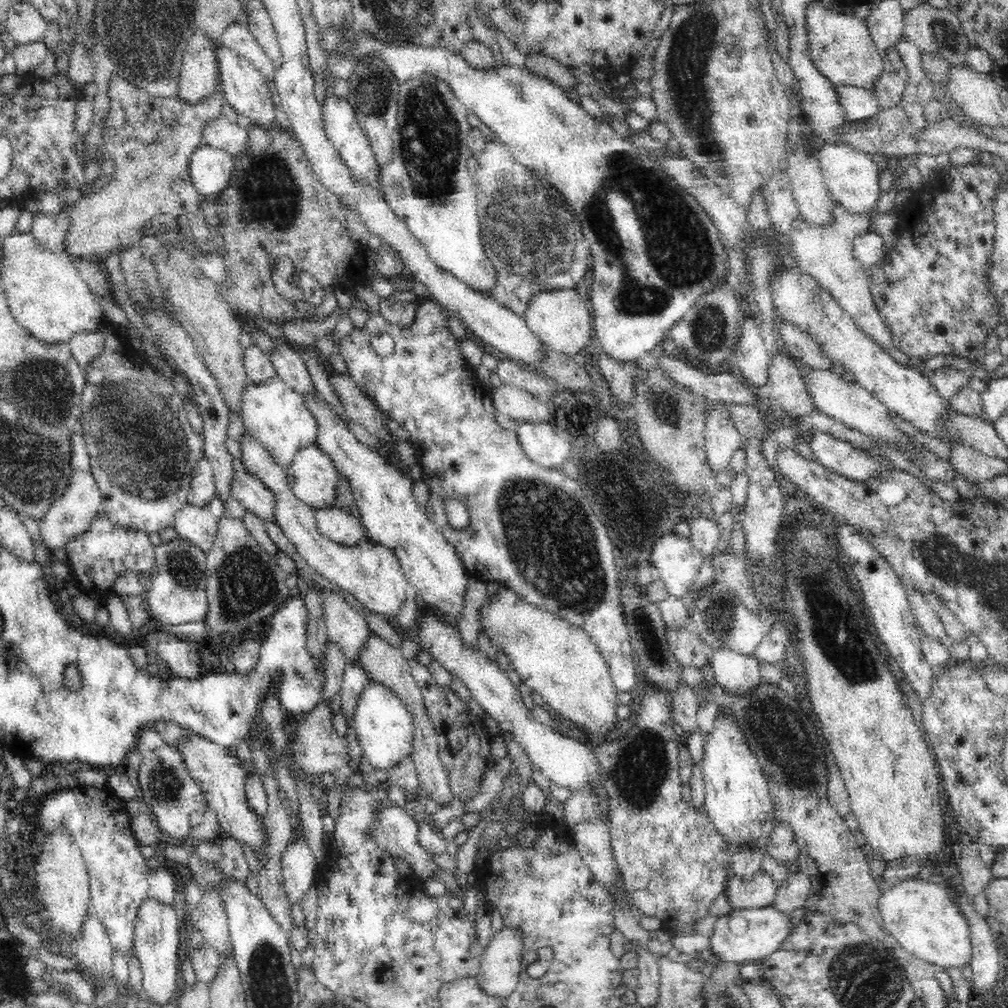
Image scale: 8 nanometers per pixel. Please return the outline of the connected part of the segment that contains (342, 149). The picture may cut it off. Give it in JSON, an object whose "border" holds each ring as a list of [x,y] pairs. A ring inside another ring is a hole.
{"border":[[[332,93],[325,95],[321,109],[324,115],[323,123],[327,138],[336,147],[344,162],[361,180],[372,186],[376,186],[376,178],[378,178],[380,167],[378,167],[372,147],[360,127],[353,105],[350,104],[347,97],[336,96]]]}

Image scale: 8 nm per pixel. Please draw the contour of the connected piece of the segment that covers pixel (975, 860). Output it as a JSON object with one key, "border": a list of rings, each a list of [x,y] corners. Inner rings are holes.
{"border":[[[962,831],[960,845],[962,858],[958,864],[959,871],[962,874],[965,894],[972,898],[973,895],[983,893],[994,879],[991,870],[980,858],[980,846]]]}

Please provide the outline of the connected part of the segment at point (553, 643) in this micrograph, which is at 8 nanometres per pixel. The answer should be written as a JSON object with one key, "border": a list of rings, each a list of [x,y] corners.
{"border":[[[502,586],[497,595],[484,602],[481,621],[494,646],[507,653],[513,668],[529,690],[546,698],[547,708],[598,738],[616,730],[620,721],[616,715],[620,692],[616,690],[608,665],[584,631],[526,603],[520,595]]]}

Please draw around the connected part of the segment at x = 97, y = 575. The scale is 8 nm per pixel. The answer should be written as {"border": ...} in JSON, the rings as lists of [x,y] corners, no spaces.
{"border":[[[104,514],[104,515],[95,516],[93,518],[93,522],[90,525],[90,528],[87,528],[87,531],[83,532],[78,538],[68,541],[64,545],[63,549],[66,550],[66,554],[67,554],[66,560],[68,560],[71,579],[75,580],[82,594],[87,594],[87,596],[89,596],[90,598],[92,598],[92,600],[94,600],[98,609],[104,609],[105,605],[103,603],[102,598],[104,598],[106,594],[109,594],[109,596],[106,598],[106,602],[108,602],[108,598],[116,594],[116,592],[114,591],[114,584],[116,584],[116,580],[118,580],[118,578],[120,578],[120,576],[122,576],[124,572],[132,572],[132,574],[134,574],[136,578],[144,578],[144,576],[150,576],[151,578],[151,576],[153,575],[153,566],[156,564],[155,547],[156,547],[155,544],[149,539],[149,536],[146,533],[127,531],[126,529],[119,527],[118,525],[112,524],[111,520]]]}

